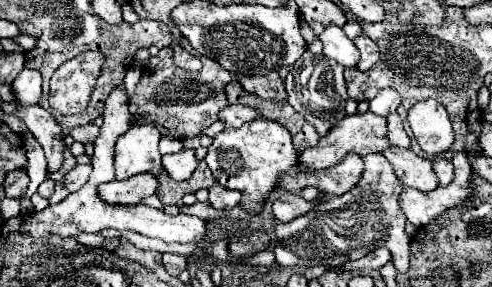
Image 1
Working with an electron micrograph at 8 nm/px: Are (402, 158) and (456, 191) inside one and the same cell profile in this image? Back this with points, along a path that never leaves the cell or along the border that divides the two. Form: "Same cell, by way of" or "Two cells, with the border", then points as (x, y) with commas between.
Two cells, with the border (403, 187), (416, 188), (417, 190), (421, 190), (421, 192), (430, 192), (431, 190), (435, 190), (435, 188), (438, 188), (439, 185)

